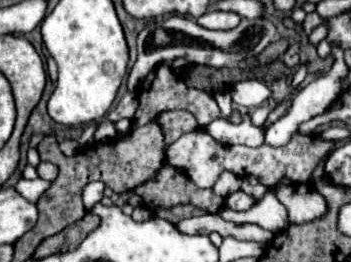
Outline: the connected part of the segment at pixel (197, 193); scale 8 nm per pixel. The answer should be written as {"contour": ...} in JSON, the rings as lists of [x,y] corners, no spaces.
{"contour":[[[168,163],[152,179],[140,183],[134,193],[142,197],[144,207],[150,211],[156,211],[156,207],[174,207],[178,203],[192,203],[206,211],[218,211],[224,205],[224,199],[212,189],[196,187],[180,169]]]}

